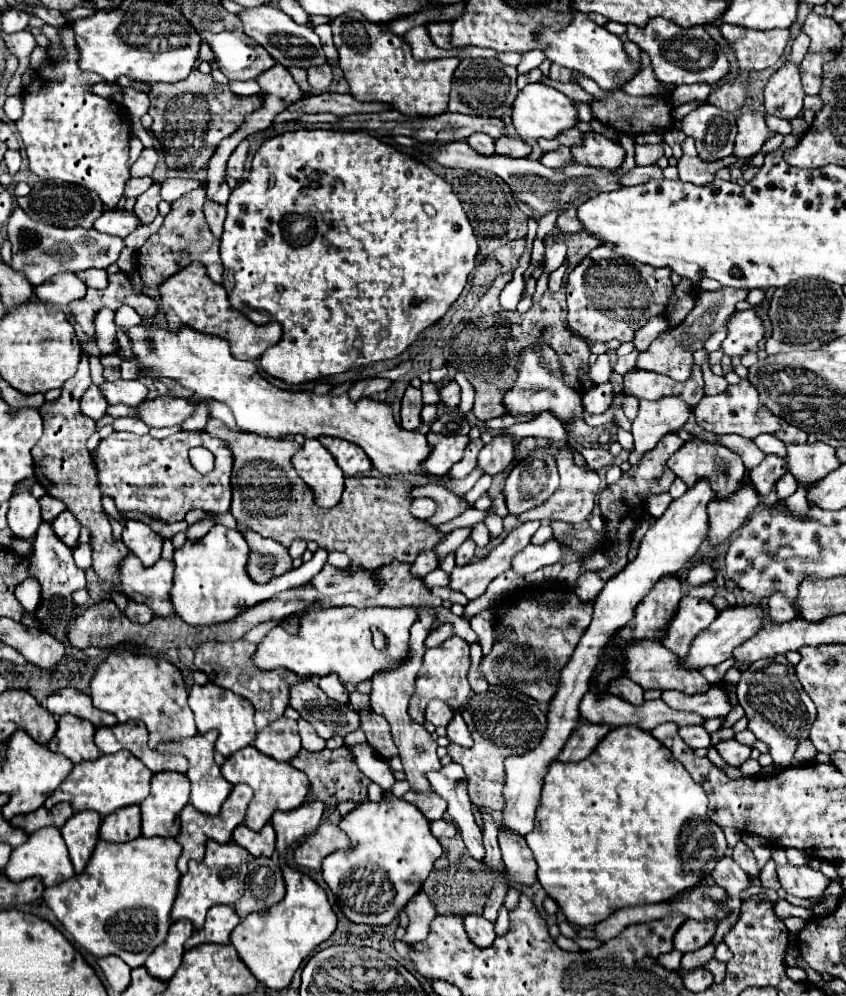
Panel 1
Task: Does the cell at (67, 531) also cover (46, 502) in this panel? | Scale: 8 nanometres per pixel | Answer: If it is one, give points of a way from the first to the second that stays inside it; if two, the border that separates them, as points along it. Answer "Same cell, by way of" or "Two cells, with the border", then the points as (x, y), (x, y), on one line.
Two cells, with the border (50, 523), (56, 519), (56, 516), (59, 516), (61, 513), (63, 513), (64, 510), (67, 509)

